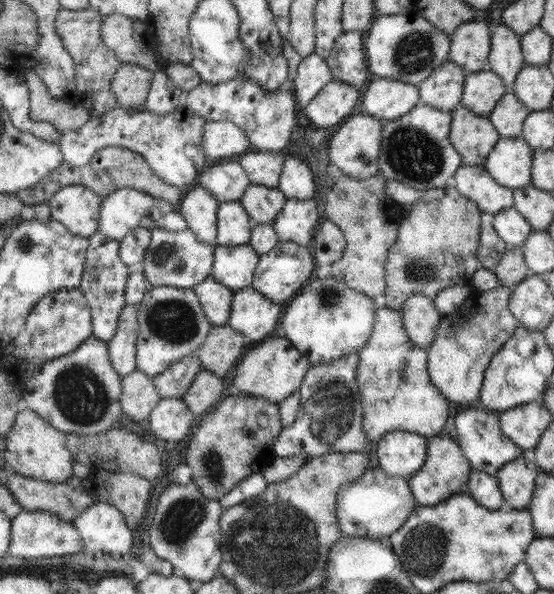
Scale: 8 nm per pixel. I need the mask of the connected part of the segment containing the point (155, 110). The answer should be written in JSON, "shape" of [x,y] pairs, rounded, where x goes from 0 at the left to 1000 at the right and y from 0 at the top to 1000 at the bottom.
{"shape":[[[298,120],[276,123],[273,146],[253,184],[274,192],[307,192],[330,178],[332,153],[318,145]]]}

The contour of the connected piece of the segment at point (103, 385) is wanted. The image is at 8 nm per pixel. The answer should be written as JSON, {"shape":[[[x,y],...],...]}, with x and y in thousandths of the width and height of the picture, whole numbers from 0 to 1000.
{"shape":[[[159,567],[123,596],[76,609],[51,626],[51,663],[40,663],[40,684],[65,694],[90,717],[116,729],[168,732],[202,722],[222,697],[218,633],[202,616],[191,576]]]}

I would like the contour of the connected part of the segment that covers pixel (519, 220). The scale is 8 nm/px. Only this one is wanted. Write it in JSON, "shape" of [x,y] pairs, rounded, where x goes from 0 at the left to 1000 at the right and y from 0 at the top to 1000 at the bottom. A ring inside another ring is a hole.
{"shape":[[[926,348],[899,357],[890,370],[890,382],[899,397],[917,414],[940,418],[962,384]]]}

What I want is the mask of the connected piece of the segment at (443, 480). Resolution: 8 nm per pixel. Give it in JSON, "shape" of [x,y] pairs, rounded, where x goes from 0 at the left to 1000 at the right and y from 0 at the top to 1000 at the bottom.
{"shape":[[[791,732],[774,737],[773,768],[765,785],[735,805],[755,850],[783,852],[818,832],[839,830],[852,785],[819,737]]]}

